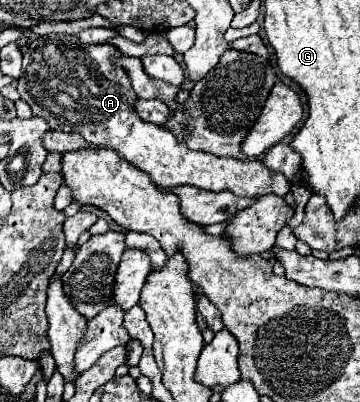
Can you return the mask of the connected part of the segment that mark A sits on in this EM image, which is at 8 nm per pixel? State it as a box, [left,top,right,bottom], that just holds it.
[18,34,290,196]

